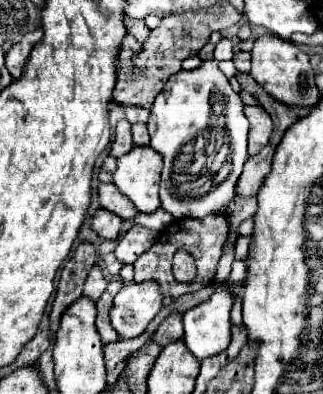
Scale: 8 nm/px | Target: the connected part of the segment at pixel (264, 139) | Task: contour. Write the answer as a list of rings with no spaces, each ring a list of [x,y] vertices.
[[[245,106],[243,114],[249,120],[249,156],[255,156],[261,152],[263,146],[267,146],[269,136],[273,132],[273,120],[261,106]]]

